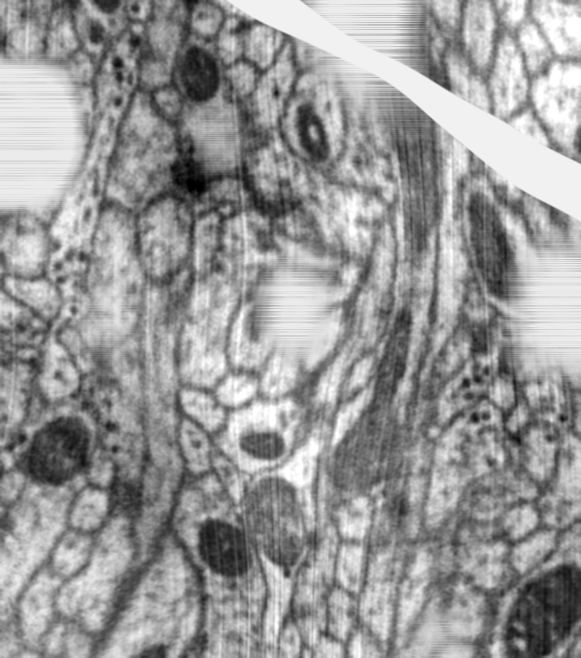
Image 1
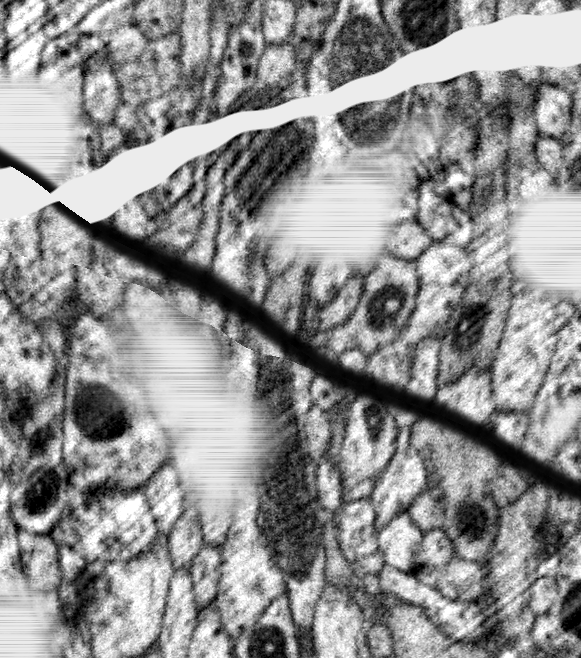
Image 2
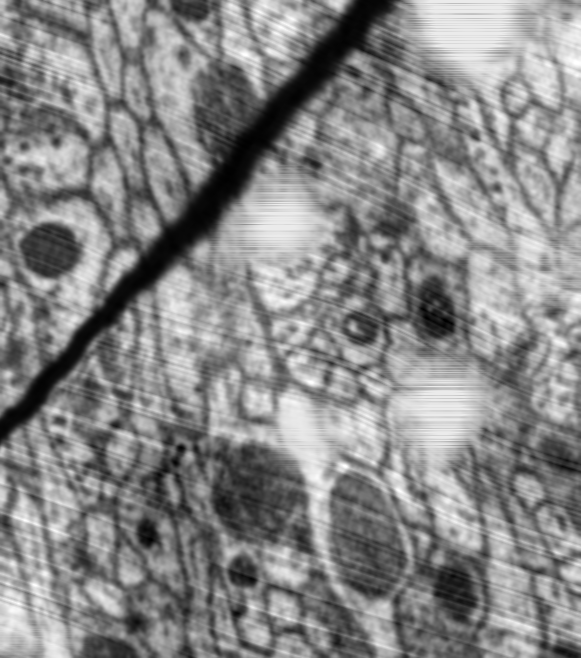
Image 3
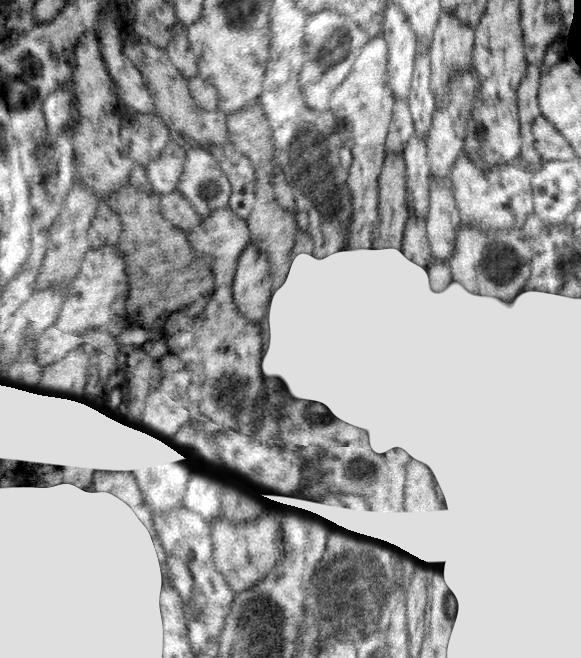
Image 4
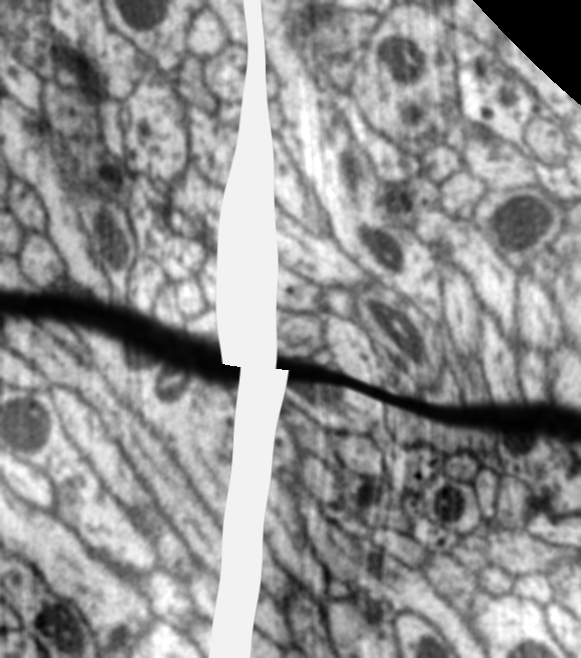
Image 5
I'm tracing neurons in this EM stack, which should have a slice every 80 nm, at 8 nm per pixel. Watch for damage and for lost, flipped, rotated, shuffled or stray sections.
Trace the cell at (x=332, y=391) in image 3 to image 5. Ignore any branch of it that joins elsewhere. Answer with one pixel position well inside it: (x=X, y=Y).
(x=165, y=312)

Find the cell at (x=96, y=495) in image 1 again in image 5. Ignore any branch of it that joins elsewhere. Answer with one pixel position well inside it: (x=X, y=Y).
(x=227, y=73)

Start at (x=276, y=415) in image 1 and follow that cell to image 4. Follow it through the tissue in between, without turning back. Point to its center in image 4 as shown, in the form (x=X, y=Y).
(x=241, y=557)

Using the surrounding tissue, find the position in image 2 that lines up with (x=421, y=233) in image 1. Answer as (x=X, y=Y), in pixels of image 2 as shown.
(x=254, y=337)

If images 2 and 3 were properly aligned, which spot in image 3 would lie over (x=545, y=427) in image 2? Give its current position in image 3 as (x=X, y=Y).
(x=522, y=224)

